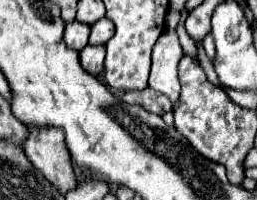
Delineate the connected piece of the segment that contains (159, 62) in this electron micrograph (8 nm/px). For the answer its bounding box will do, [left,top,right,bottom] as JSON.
[149,29,183,105]

